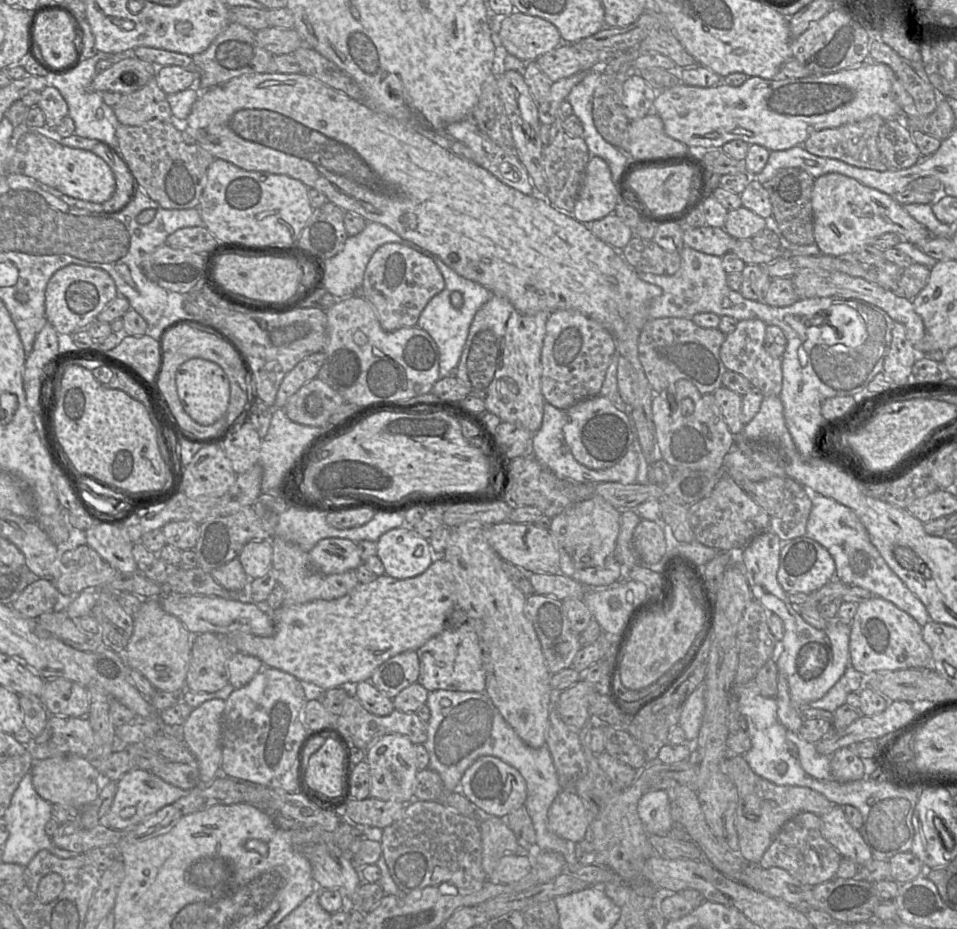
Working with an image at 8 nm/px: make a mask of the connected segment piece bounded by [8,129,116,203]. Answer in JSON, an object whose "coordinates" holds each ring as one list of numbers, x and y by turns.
{"coordinates":[[32,129,19,139,8,172,34,178,69,197,93,203,108,201,116,189,113,171,102,158,91,151,64,146]]}

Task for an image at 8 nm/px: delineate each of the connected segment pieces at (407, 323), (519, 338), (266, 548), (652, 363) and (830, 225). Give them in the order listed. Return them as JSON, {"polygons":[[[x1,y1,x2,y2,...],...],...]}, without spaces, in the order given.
{"polygons":[[[386,243,374,252,368,262,361,295,375,309,381,327,385,331,395,331,416,326,427,303,444,287,444,278,430,257,399,243]],[[492,295,472,321,456,368,456,377,469,388,470,395,484,401,488,412,533,434,540,429,544,412,541,352,549,314,521,314,503,297]],[[252,540,246,543,238,559,250,579,262,577,272,566,271,541]],[[650,319,641,330,638,354,652,390,674,396,676,383,684,379,691,382,701,394,713,393,722,386,722,377,727,371,719,356,725,336,719,329,699,327,690,319]],[[828,173,814,180,812,191,813,229,815,244,821,254,839,257,854,254,867,245,874,245,881,235,895,232,904,241,912,244,923,243,930,235,927,228,916,221,894,198,877,189,867,187,854,178,840,173]]]}

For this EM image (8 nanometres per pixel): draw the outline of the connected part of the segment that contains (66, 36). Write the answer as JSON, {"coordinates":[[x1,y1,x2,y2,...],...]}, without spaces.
{"coordinates":[[62,11,41,13,35,24,34,38,38,51,52,66,64,66,75,58,73,27]]}

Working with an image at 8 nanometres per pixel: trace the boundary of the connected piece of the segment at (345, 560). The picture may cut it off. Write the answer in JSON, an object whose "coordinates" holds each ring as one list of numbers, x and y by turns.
{"coordinates":[[322,539,308,553,310,565,325,575,356,570,362,563,357,543,349,539]]}

